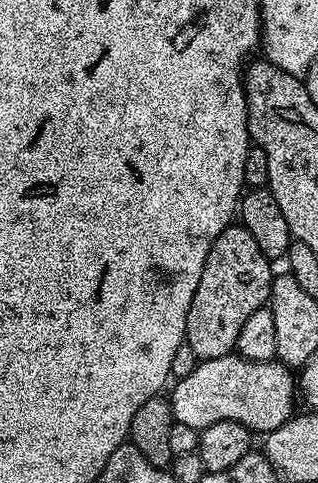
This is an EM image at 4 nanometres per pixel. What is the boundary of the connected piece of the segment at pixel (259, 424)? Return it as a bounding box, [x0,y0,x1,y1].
[168,355,296,435]

